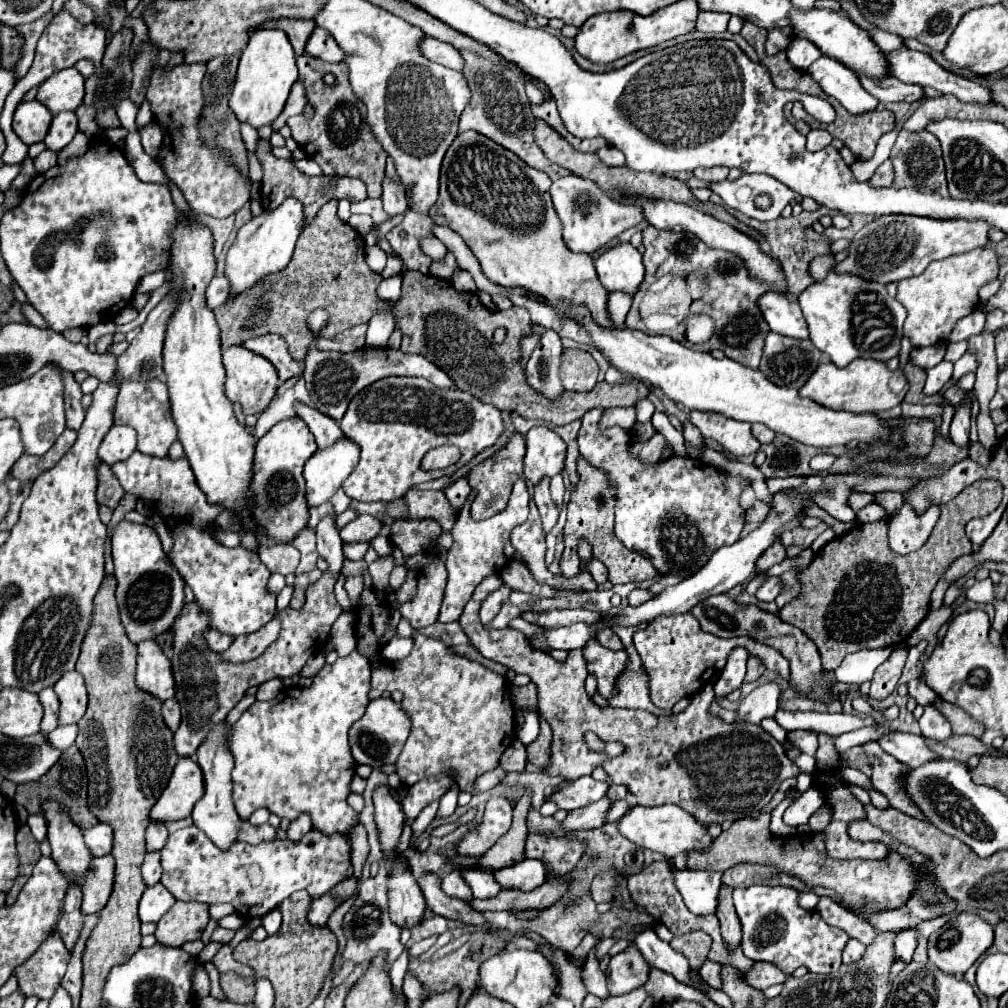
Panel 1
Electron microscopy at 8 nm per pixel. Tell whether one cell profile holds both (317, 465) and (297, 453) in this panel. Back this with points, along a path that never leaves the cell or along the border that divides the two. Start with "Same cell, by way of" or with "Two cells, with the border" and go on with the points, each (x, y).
Two cells, with the border (309, 507), (308, 499), (306, 498), (306, 481), (303, 469), (305, 463), (316, 452), (317, 448)

